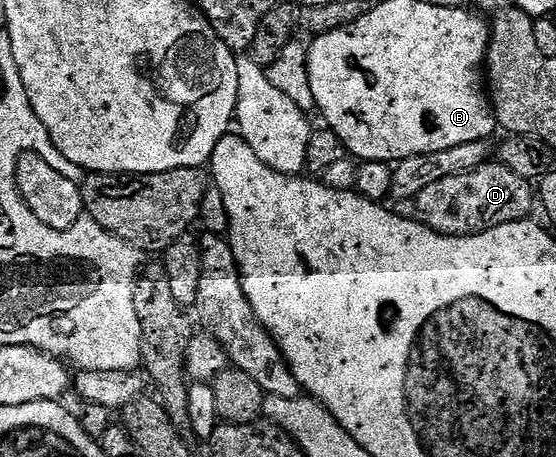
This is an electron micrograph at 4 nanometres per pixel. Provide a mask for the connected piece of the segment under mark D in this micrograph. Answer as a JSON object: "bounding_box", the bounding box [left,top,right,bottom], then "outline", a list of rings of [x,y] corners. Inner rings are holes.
{"bounding_box":[414,164,537,238],"outline":[[[488,164],[461,176],[445,176],[445,180],[436,180],[414,200],[419,209],[418,221],[424,226],[445,236],[468,238],[470,234],[480,234],[501,224],[524,221],[530,215],[527,213],[531,205],[536,205],[537,194],[532,183],[517,176],[517,172],[501,164]]]}

